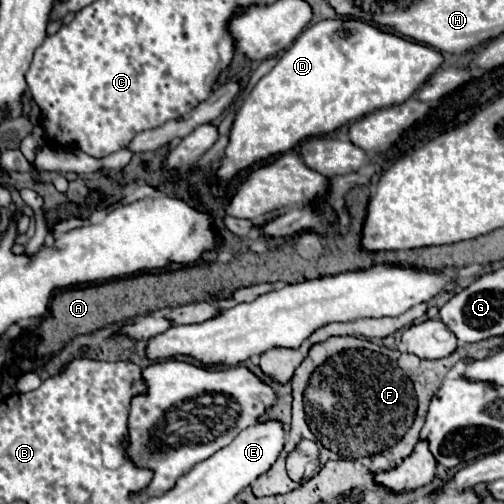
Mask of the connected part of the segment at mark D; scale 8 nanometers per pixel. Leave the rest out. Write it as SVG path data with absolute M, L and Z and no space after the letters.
M354 18L322 20L308 26L238 110L230 144L220 160L218 186L212 186L212 192L224 196L228 182L258 160L288 152L306 138L330 134L376 108L402 104L440 64L438 50Z

